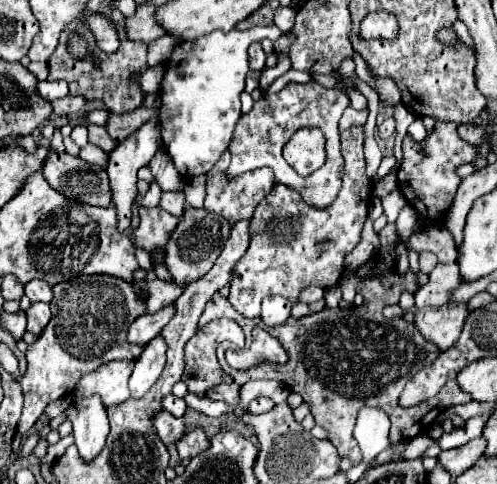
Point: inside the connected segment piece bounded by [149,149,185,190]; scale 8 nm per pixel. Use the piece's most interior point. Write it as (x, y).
(162, 168)

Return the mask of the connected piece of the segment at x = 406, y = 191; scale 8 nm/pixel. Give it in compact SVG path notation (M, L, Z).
M435 120L435 128L423 146L427 150L427 156L419 154L417 144L407 140L403 142L403 166L397 170L399 190L407 198L407 202L419 212L419 216L423 216L425 222L439 224L445 210L451 206L457 186L461 182L461 178L455 174L455 168L459 164L473 162L477 152L469 142L459 138L455 122L443 122L443 120Z

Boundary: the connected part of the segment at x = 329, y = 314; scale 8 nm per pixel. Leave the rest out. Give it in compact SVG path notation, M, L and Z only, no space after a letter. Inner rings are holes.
M377 258L371 268L359 268L357 272L361 272L359 284L363 284L365 308L323 308L317 314L303 316L299 320L289 318L281 326L267 328L267 332L271 336L277 336L281 346L287 350L287 364L261 362L257 366L251 366L249 370L235 370L225 360L225 351L229 347L224 345L221 350L216 351L221 368L239 386L257 378L273 378L289 386L293 392L301 394L303 400L311 404L311 414L315 416L315 422L329 432L329 440L337 448L339 456L349 458L353 466L361 464L363 460L359 454L359 446L353 438L355 418L363 406L379 408L389 416L389 440L395 444L401 438L413 438L421 434L423 428L429 428L445 408L471 402L471 396L461 392L455 380L451 380L447 384L447 406L443 408L435 408L427 402L413 408L401 408L397 404L397 398L403 392L403 386L407 384L411 374L431 364L439 356L439 350L431 342L425 342L425 338L417 332L413 324L405 322L403 318L385 318L381 310L389 304L397 304L403 292L415 294L423 284L427 284L429 276L423 272L415 274L411 270L401 276L397 272L397 266L389 268Z

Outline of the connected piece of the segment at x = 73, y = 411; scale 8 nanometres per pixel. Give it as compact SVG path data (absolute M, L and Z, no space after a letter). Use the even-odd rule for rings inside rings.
M99 396L83 398L79 402L73 402L65 410L67 420L73 424L73 436L75 446L79 450L79 456L83 462L91 462L99 456L99 452L105 446L105 438L109 434L109 420L107 412L101 404Z

